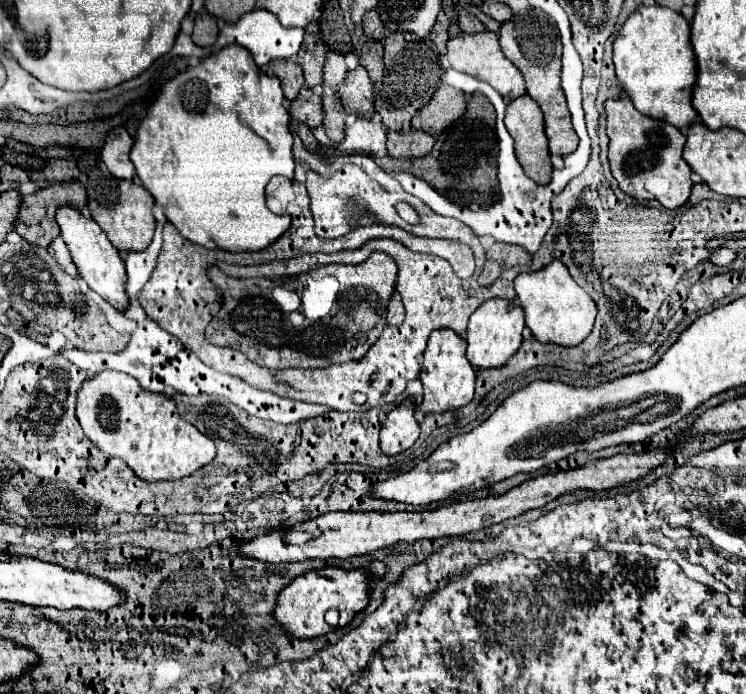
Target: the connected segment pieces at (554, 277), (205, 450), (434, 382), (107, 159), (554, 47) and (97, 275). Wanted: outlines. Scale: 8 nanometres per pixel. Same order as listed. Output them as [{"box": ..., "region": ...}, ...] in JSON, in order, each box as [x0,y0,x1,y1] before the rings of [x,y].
[{"box":[514,259,596,345],"region":[[[554,259],[550,265],[532,271],[520,273],[514,279],[514,289],[520,299],[520,305],[526,313],[526,327],[530,327],[532,335],[542,343],[558,343],[558,345],[574,345],[586,339],[592,331],[596,307],[590,295],[570,277],[566,265]]]},{"box":[76,371,216,481],"region":[[[102,371],[86,379],[78,391],[76,417],[98,451],[122,459],[144,481],[188,477],[216,455],[214,441],[184,421],[172,399],[142,389],[126,373]]]},{"box":[416,329,476,413],"region":[[[438,329],[430,335],[428,347],[424,351],[424,369],[420,371],[420,381],[424,385],[424,401],[416,405],[416,411],[422,413],[452,411],[472,401],[476,373],[472,371],[472,365],[468,363],[464,351],[466,351],[466,341],[452,329]]]},{"box":[102,127,134,179],"region":[[[116,127],[108,133],[104,147],[102,147],[102,161],[106,163],[108,171],[118,179],[132,179],[134,177],[134,165],[128,157],[132,147],[132,137],[124,127]]]},{"box":[500,11,578,155],"region":[[[526,11],[514,15],[510,21],[502,23],[500,27],[500,47],[504,55],[520,69],[526,81],[526,93],[540,105],[546,123],[546,137],[552,155],[568,155],[576,151],[578,137],[570,123],[570,111],[566,107],[564,91],[560,87],[560,57],[562,57],[562,43],[558,29],[554,25],[546,25],[536,11]]]},{"box":[56,205,128,309],"region":[[[62,205],[56,211],[56,223],[60,227],[60,235],[72,255],[72,261],[82,275],[82,279],[88,283],[92,291],[96,291],[104,301],[108,301],[112,307],[122,309],[128,305],[128,297],[124,293],[124,281],[126,281],[126,269],[122,263],[122,257],[118,249],[108,241],[106,233],[100,229],[100,225],[86,215],[84,211],[78,211],[74,207]]]}]

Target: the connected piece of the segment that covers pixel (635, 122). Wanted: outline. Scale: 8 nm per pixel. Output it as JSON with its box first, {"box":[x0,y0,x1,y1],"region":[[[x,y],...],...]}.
{"box":[606,97,692,209],"region":[[[628,97],[608,99],[606,109],[606,133],[610,139],[608,145],[608,163],[614,179],[620,189],[636,199],[658,199],[666,209],[680,207],[692,189],[690,167],[682,159],[682,149],[686,137],[678,127],[656,121],[634,109]]]}

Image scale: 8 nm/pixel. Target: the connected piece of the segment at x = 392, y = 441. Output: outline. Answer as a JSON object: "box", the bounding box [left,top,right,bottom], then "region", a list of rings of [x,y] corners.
{"box":[380,397,420,455],"region":[[[408,397],[400,405],[396,405],[380,431],[380,447],[384,455],[396,455],[414,445],[420,437],[420,425],[414,417],[414,399]]]}

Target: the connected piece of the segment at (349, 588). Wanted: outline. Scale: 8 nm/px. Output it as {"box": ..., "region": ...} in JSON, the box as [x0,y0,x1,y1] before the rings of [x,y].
{"box":[272,567,368,639],"region":[[[324,567],[308,571],[296,577],[288,587],[284,587],[272,611],[274,621],[284,629],[288,637],[294,639],[312,639],[326,635],[332,627],[326,623],[324,615],[328,609],[338,609],[340,627],[348,625],[352,617],[362,611],[368,603],[368,587],[366,587],[366,571],[344,571],[340,567]]]}

